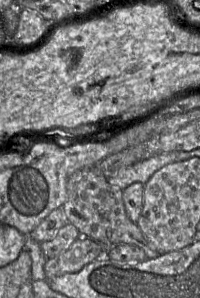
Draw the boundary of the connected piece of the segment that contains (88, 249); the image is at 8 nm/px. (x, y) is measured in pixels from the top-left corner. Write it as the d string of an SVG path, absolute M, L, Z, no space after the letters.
M79 235L67 250L46 260L44 265L46 280L66 273L79 272L85 265L102 255L102 244L87 236Z

